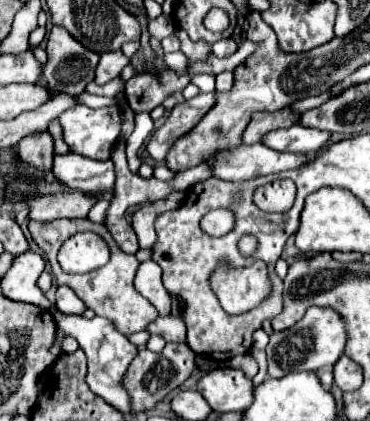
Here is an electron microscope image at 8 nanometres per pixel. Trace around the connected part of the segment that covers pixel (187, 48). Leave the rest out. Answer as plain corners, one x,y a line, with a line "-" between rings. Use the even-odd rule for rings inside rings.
176,25
176,29
174,29
174,35
176,35
176,37
180,39
180,43
182,43
180,51
182,51
190,61
204,59
204,57
210,53
210,45
208,45
208,43
194,43
194,41
190,41
190,37
186,37
186,31
184,31
184,29
178,29
178,25

